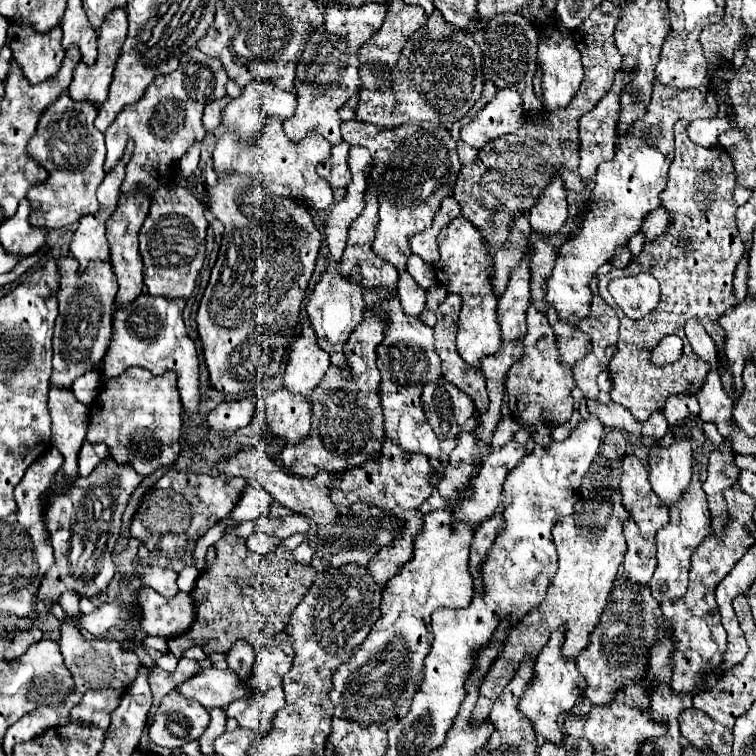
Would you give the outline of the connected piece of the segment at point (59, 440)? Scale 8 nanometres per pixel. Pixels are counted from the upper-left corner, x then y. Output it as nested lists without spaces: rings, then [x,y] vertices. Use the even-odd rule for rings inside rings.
[[[50,388],[50,394],[48,394],[48,408],[50,408],[50,416],[52,416],[52,444],[60,450],[60,454],[64,456],[64,464],[60,466],[60,470],[56,472],[52,484],[48,486],[48,490],[40,496],[40,508],[42,508],[42,514],[46,512],[48,504],[52,502],[54,496],[60,496],[60,494],[66,494],[72,480],[76,480],[76,474],[78,474],[78,452],[84,444],[84,438],[86,438],[86,426],[88,426],[88,408],[84,404],[80,404],[74,394],[66,388]]]

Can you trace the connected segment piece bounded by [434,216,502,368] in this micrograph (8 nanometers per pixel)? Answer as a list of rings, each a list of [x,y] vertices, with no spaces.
[[[458,216],[456,220],[446,226],[438,236],[440,260],[434,264],[434,272],[438,282],[448,290],[462,296],[462,312],[458,320],[458,352],[466,364],[472,368],[480,368],[484,356],[492,356],[502,348],[500,340],[500,326],[496,320],[496,296],[492,292],[490,276],[492,276],[492,260],[488,258],[488,250],[478,234],[478,230]]]

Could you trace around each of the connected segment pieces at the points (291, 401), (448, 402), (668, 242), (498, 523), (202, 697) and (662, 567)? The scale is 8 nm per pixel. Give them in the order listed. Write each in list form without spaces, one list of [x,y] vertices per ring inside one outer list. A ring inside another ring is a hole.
[[[288,390],[272,392],[266,402],[266,432],[264,450],[268,456],[278,456],[284,444],[300,444],[310,432],[310,402],[304,396],[292,396]]]
[[[432,382],[422,390],[422,408],[440,440],[456,438],[462,424],[474,414],[472,398],[450,382]]]
[[[678,120],[674,124],[674,138],[676,138],[674,162],[668,170],[666,190],[660,194],[660,202],[670,214],[668,232],[664,232],[664,236],[658,236],[656,240],[644,242],[640,256],[630,264],[630,272],[634,272],[634,274],[650,272],[660,282],[660,302],[648,318],[638,320],[638,322],[628,320],[628,316],[616,306],[616,302],[614,300],[610,302],[610,306],[616,310],[616,314],[620,318],[620,336],[616,342],[616,354],[612,356],[612,360],[608,364],[608,372],[612,378],[610,398],[614,402],[622,404],[624,408],[628,408],[640,422],[644,422],[650,414],[664,410],[668,396],[672,396],[672,394],[696,394],[702,388],[702,382],[704,382],[706,372],[708,372],[708,364],[704,360],[700,360],[694,354],[694,350],[690,348],[690,344],[686,342],[684,324],[686,324],[686,320],[692,320],[692,318],[698,320],[704,326],[704,330],[712,336],[712,340],[716,342],[716,348],[722,348],[724,330],[716,322],[728,308],[734,306],[732,278],[734,278],[734,268],[744,254],[744,242],[738,234],[736,220],[734,220],[738,206],[732,200],[732,192],[734,192],[736,182],[734,182],[734,168],[732,168],[732,160],[730,160],[728,152],[722,146],[704,148],[700,144],[694,144],[688,136],[688,122],[686,120]],[[668,334],[676,334],[684,340],[682,356],[672,364],[656,366],[650,362],[652,350]]]
[[[496,512],[496,516],[492,516],[490,520],[486,520],[484,524],[480,524],[474,532],[472,538],[472,550],[470,550],[470,572],[474,578],[474,590],[480,592],[480,576],[478,576],[478,568],[484,560],[484,554],[488,552],[488,548],[492,546],[494,536],[498,534],[498,530],[502,528],[502,512]]]
[[[202,668],[202,672],[184,680],[176,690],[188,700],[200,702],[208,710],[228,708],[230,702],[246,694],[240,680],[230,670],[214,668]]]
[[[698,474],[692,476],[690,486],[686,488],[684,496],[670,506],[670,522],[668,526],[664,526],[658,536],[656,536],[656,546],[658,546],[658,564],[654,570],[654,576],[650,580],[650,588],[652,588],[652,596],[658,602],[664,600],[680,600],[684,598],[686,586],[688,586],[688,570],[690,570],[690,556],[694,554],[694,550],[704,542],[704,538],[712,532],[710,528],[710,512],[708,512],[708,502],[706,502],[706,494],[702,490],[702,482],[698,478]]]

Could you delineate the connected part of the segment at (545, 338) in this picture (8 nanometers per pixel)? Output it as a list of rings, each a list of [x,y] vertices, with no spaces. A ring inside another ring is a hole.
[[[530,306],[526,316],[528,316],[526,318],[528,334],[522,340],[524,356],[508,372],[506,394],[508,394],[508,402],[510,402],[510,412],[518,420],[518,424],[532,428],[532,432],[530,432],[532,442],[540,444],[540,446],[548,446],[554,442],[552,430],[556,426],[562,426],[564,422],[568,422],[572,416],[572,410],[574,410],[572,388],[576,384],[572,380],[572,370],[568,366],[564,366],[564,362],[558,356],[554,332],[552,332],[552,326],[548,324],[544,312],[538,312],[534,306]]]

